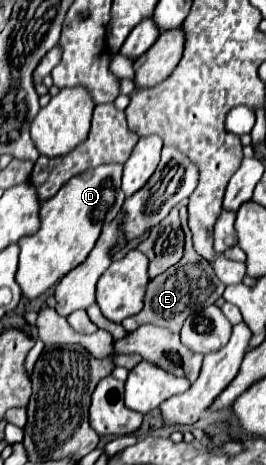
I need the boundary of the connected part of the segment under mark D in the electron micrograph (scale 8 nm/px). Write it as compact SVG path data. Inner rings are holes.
M103 164L91 168L73 176L53 198L41 204L41 228L37 234L23 236L19 240L21 254L17 284L27 298L37 298L47 288L57 284L57 280L61 280L67 272L85 262L89 252L95 248L103 226L115 220L123 206L125 196L121 192L121 172L123 164Z

